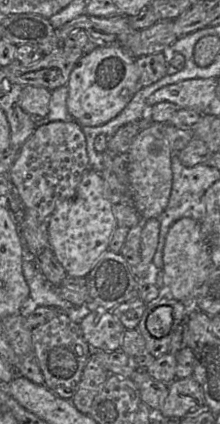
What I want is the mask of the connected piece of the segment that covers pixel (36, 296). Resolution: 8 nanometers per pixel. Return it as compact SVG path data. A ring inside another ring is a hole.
M22 261L22 270L29 287L29 306L55 307L62 313L71 309L71 304L64 300L41 273L35 261Z

